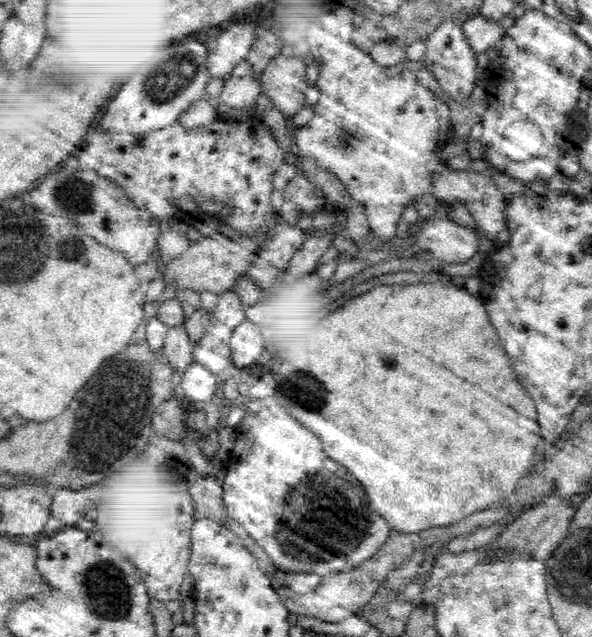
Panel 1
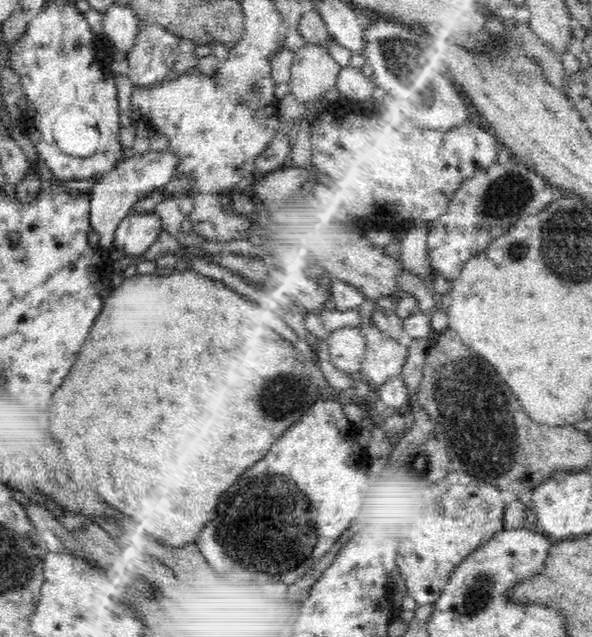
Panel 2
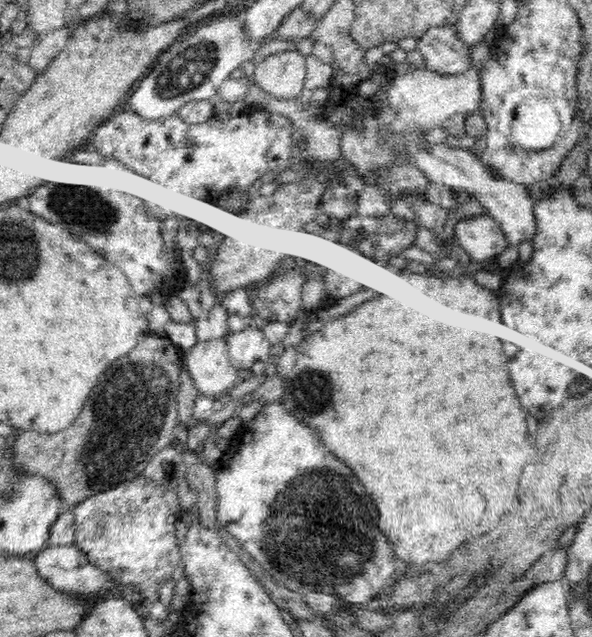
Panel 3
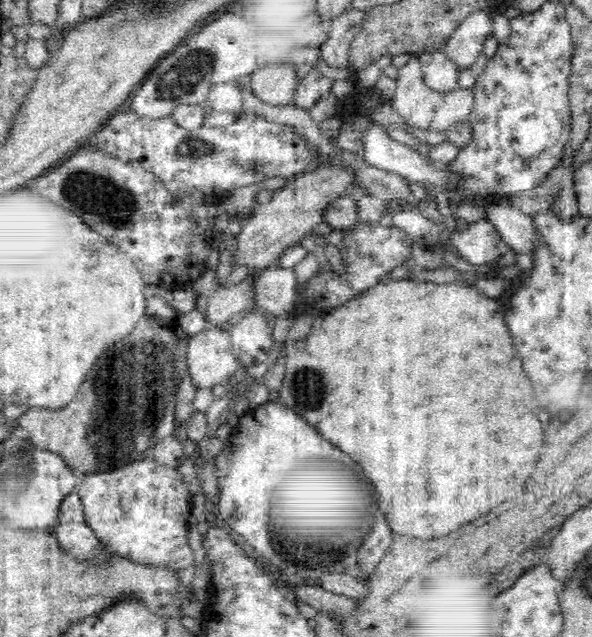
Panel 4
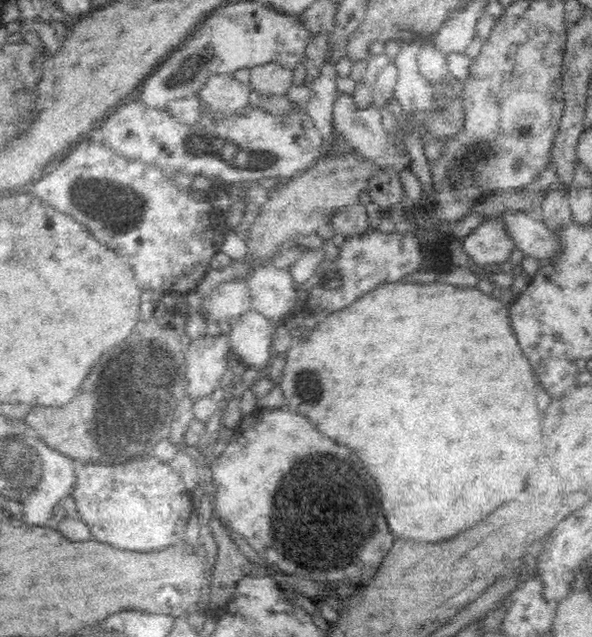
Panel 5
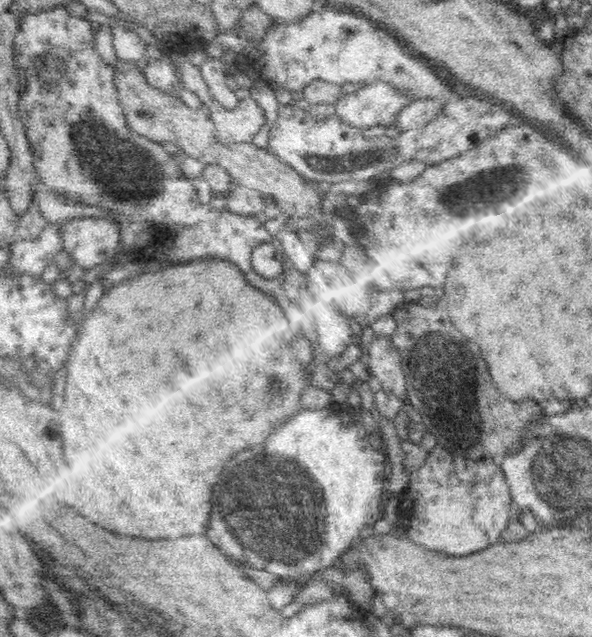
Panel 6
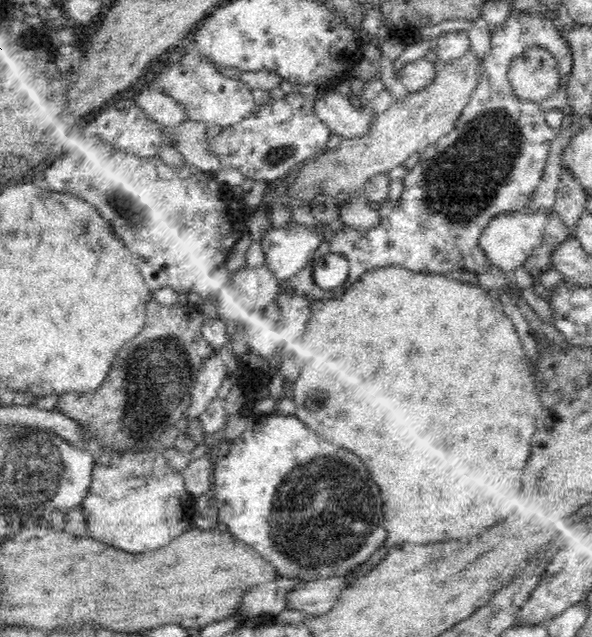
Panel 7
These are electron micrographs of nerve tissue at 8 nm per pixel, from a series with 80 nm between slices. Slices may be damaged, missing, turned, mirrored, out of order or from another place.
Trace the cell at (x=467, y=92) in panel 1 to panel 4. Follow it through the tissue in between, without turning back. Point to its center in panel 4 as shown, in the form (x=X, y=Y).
(x=441, y=75)

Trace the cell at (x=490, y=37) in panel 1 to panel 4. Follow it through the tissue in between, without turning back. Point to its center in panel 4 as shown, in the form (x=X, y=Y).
(x=466, y=45)

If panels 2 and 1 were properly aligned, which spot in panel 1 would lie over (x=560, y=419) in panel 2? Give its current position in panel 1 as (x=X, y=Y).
(x=33, y=411)

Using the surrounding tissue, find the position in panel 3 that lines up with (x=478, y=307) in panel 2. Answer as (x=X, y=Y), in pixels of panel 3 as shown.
(x=113, y=314)

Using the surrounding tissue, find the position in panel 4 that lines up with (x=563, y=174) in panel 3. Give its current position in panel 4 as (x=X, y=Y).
(x=551, y=183)

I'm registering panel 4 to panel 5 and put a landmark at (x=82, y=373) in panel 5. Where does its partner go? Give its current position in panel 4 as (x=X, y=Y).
(x=87, y=367)

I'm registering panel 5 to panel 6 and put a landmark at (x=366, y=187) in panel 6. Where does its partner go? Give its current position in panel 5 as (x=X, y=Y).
(x=220, y=181)

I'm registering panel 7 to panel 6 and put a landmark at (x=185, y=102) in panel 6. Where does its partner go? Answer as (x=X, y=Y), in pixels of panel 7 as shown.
(x=403, y=101)

